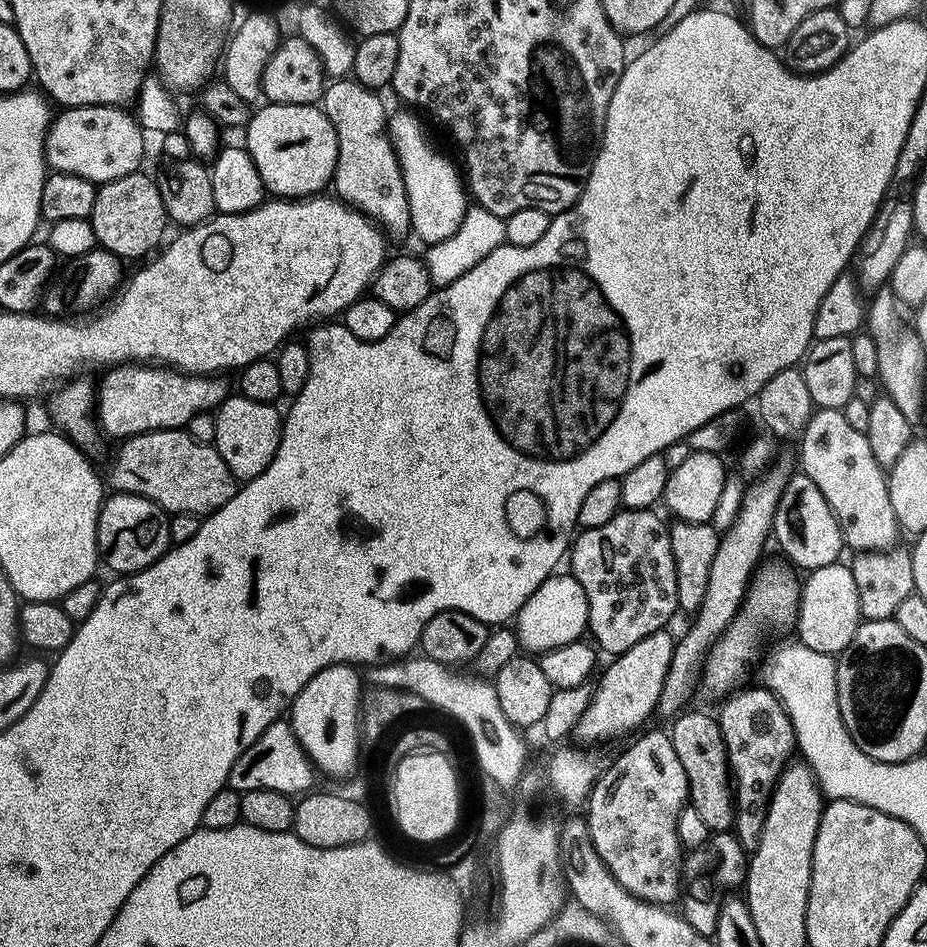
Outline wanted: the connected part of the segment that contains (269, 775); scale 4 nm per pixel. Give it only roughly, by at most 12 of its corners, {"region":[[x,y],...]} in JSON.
{"region":[[281,718],[236,759],[227,787],[295,797],[314,765]]}

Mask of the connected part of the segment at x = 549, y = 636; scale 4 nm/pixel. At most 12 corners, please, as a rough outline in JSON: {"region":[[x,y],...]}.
{"region":[[570,574],[547,576],[514,620],[532,654],[581,639],[588,599]]}

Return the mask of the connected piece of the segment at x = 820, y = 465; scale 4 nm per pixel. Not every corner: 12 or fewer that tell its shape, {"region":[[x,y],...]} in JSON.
{"region":[[816,408],[799,437],[852,550],[898,533],[885,469],[839,408]]}

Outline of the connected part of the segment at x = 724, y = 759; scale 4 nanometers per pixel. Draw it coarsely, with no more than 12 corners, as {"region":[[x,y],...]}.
{"region":[[715,715],[671,721],[690,807],[713,833],[734,808],[724,792],[728,751]]}

